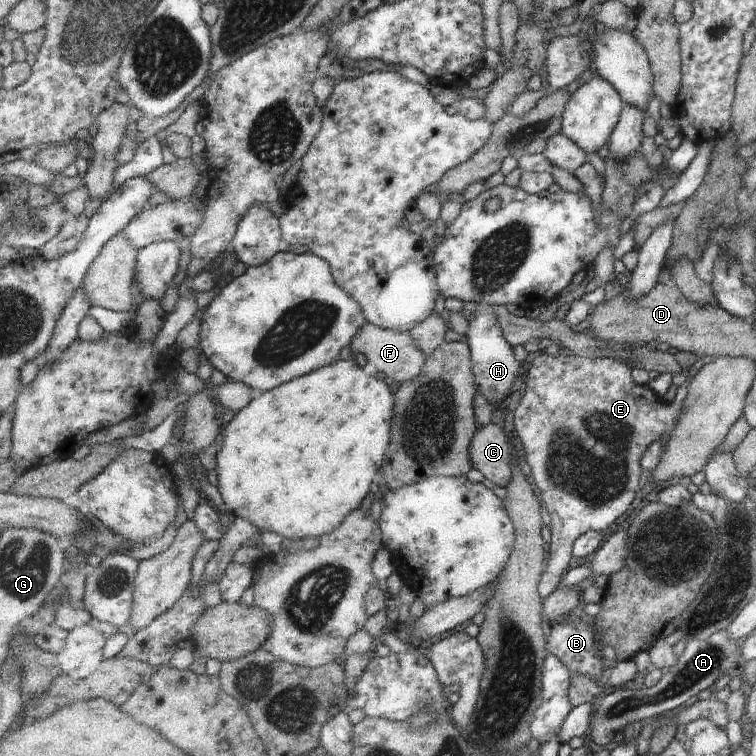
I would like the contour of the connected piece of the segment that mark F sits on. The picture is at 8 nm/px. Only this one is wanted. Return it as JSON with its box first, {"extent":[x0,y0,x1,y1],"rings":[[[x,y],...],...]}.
{"extent":[351,320,428,383],"rings":[[[369,320],[364,328],[351,342],[354,357],[362,360],[371,370],[379,375],[389,376],[398,382],[405,383],[424,373],[425,364],[428,362],[427,354],[417,346],[417,340],[411,331],[397,331],[385,329]]]}

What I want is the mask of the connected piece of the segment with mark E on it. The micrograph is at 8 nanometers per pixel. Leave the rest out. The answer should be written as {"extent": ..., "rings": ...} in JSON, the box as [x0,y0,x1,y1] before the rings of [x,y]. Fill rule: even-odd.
{"extent":[515,352,687,599],"rings":[[[539,352],[531,358],[531,366],[527,372],[527,391],[525,396],[517,409],[515,416],[515,435],[520,440],[521,448],[526,450],[527,462],[529,463],[531,479],[536,482],[543,494],[545,507],[550,511],[551,515],[551,541],[549,545],[550,557],[548,561],[548,570],[544,573],[543,581],[541,584],[541,593],[544,599],[554,594],[564,580],[564,574],[570,570],[576,563],[575,545],[577,540],[588,534],[590,531],[598,531],[606,533],[612,530],[616,525],[616,520],[621,520],[622,516],[630,510],[630,506],[634,504],[634,500],[638,498],[638,491],[640,490],[640,482],[642,482],[642,456],[646,454],[646,450],[654,444],[654,440],[660,438],[660,432],[670,432],[676,430],[677,418],[679,415],[679,408],[681,402],[686,395],[687,387],[685,384],[677,388],[677,395],[675,396],[672,404],[662,402],[659,396],[656,396],[654,389],[650,385],[638,384],[632,378],[633,367],[625,361],[621,361],[616,357],[586,357],[578,355],[578,352],[570,356],[558,355],[557,357],[550,356],[550,354]]]}

